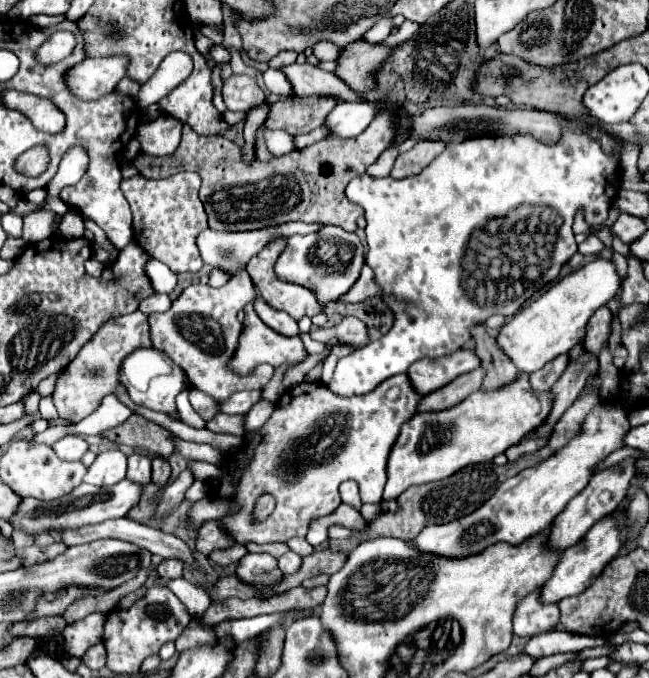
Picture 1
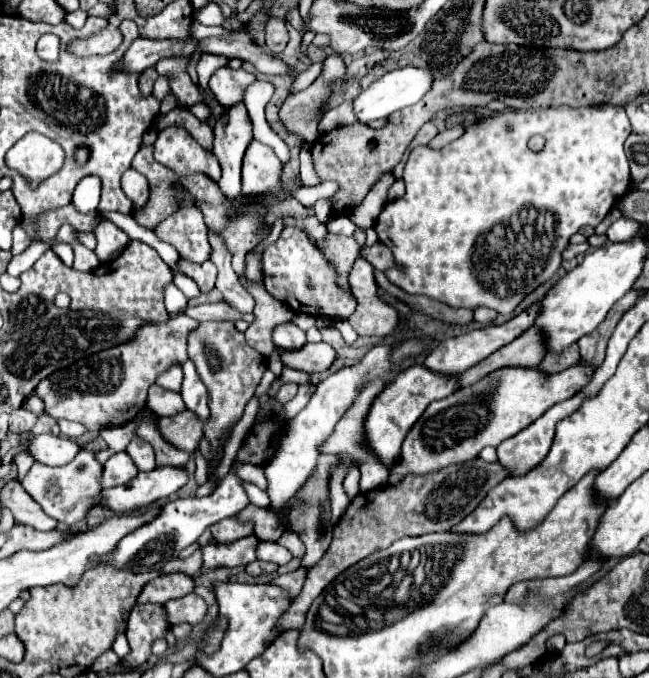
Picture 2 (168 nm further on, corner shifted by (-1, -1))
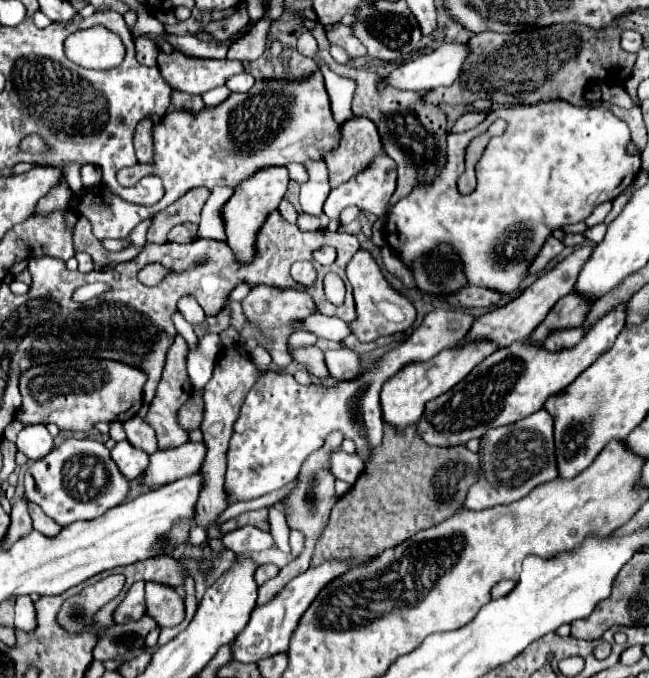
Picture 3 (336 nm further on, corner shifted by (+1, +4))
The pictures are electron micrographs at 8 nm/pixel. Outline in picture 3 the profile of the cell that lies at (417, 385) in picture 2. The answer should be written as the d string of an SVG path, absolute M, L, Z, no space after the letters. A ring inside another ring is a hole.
M472 342L472 346L460 346L460 350L442 350L428 362L412 362L404 366L398 374L394 374L380 392L380 406L382 406L382 418L388 426L402 432L404 428L416 424L424 412L424 404L450 388L454 388L458 382L462 382L474 366L478 366L484 358L488 358L496 346L490 342Z

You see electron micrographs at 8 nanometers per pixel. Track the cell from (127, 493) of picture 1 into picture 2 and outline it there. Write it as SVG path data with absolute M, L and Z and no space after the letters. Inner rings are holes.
M156 467L150 473L138 473L126 485L104 489L102 505L116 513L130 513L176 493L186 483L186 467Z

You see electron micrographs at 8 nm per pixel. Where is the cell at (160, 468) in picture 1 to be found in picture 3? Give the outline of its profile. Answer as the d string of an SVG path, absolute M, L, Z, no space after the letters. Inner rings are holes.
M178 334L174 338L174 344L170 346L170 350L166 354L166 366L164 366L164 372L162 372L162 380L160 380L160 384L156 388L156 396L154 396L154 400L150 404L150 410L148 410L146 418L144 418L154 428L154 432L156 432L158 450L178 448L178 446L182 446L182 444L188 442L188 434L176 422L178 408L188 400L188 396L192 392L192 386L190 386L190 380L188 380L188 374L186 374L186 352L188 352L188 344Z

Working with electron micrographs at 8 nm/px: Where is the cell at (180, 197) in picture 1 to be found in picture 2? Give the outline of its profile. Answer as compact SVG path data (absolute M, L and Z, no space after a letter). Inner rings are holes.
M182 193L180 211L164 219L154 229L154 233L162 241L178 249L180 257L194 263L204 263L206 259L210 259L210 245L206 239L206 231L208 229L204 225L200 209L194 205L194 201L186 193Z

